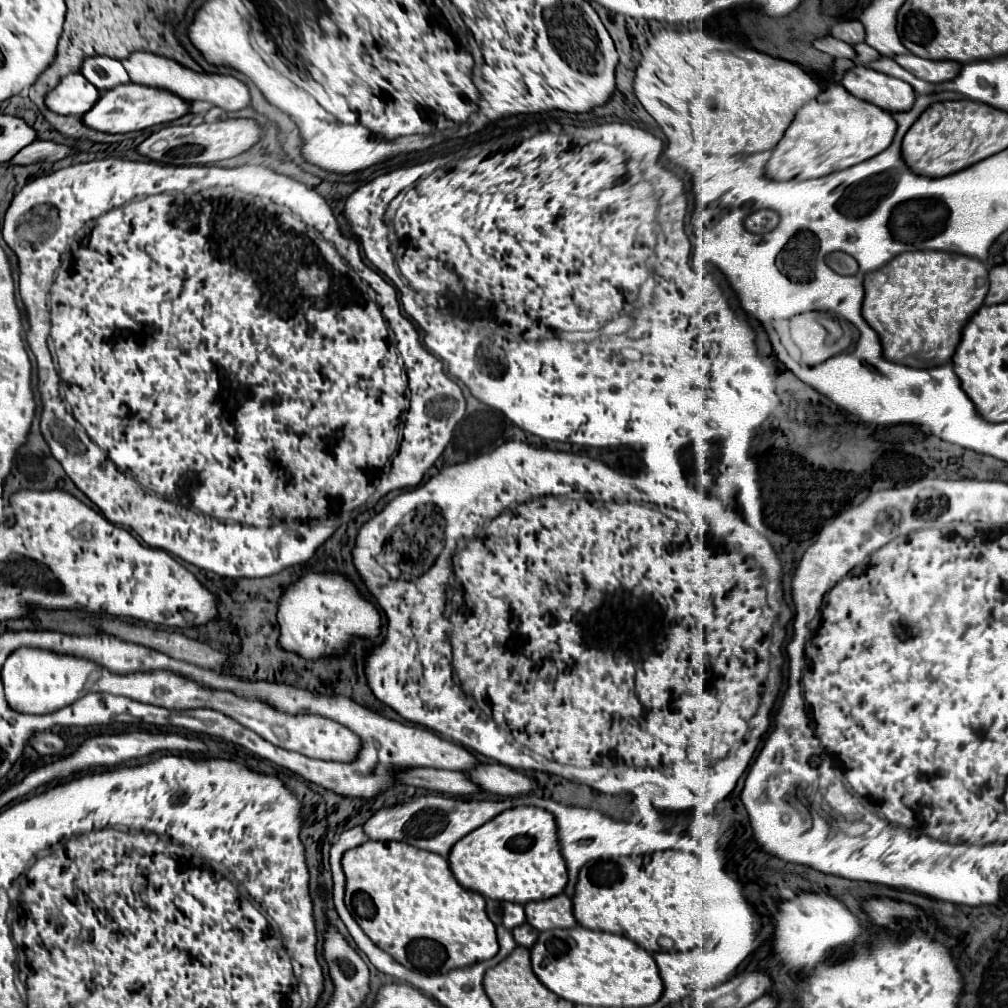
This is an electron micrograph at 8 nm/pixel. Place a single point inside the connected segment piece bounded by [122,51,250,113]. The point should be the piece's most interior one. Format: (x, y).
(228, 92)

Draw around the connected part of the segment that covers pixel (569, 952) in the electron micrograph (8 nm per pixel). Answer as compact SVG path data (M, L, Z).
M584 927L554 929L540 933L530 953L536 977L558 997L572 1003L592 1007L646 1007L654 1005L664 993L664 983L652 955L622 935Z

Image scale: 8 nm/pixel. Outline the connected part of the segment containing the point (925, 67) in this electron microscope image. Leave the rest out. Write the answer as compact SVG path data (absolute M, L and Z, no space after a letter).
M896 55L894 57L906 71L912 75L930 81L930 83L942 83L958 77L962 65L956 61L932 61L932 59L922 59L918 55Z

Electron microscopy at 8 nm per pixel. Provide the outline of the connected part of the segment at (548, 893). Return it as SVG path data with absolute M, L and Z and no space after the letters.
M514 807L496 815L492 821L474 829L470 835L460 839L448 857L450 869L458 883L470 891L476 891L488 899L510 901L518 905L526 905L530 901L544 901L556 897L568 885L568 869L558 843L558 827L552 813L540 807Z

